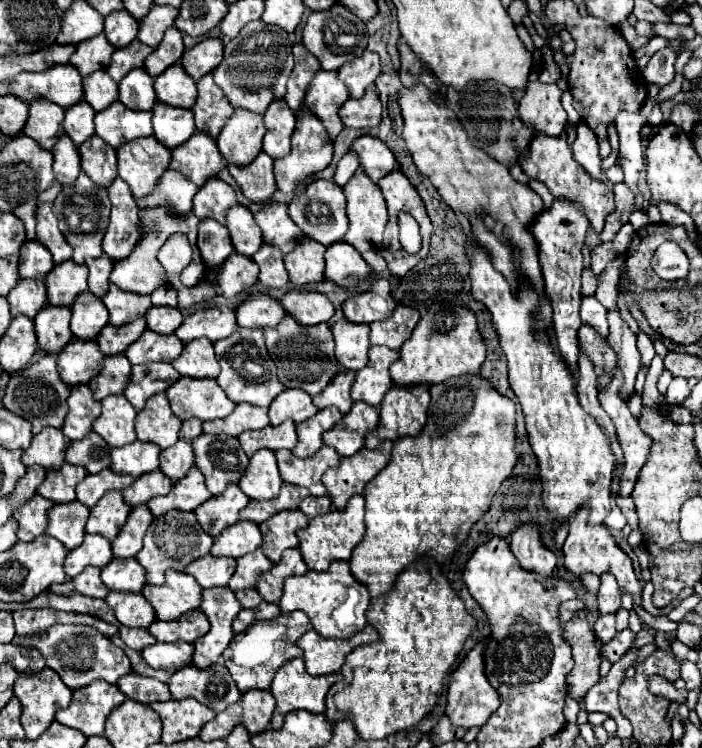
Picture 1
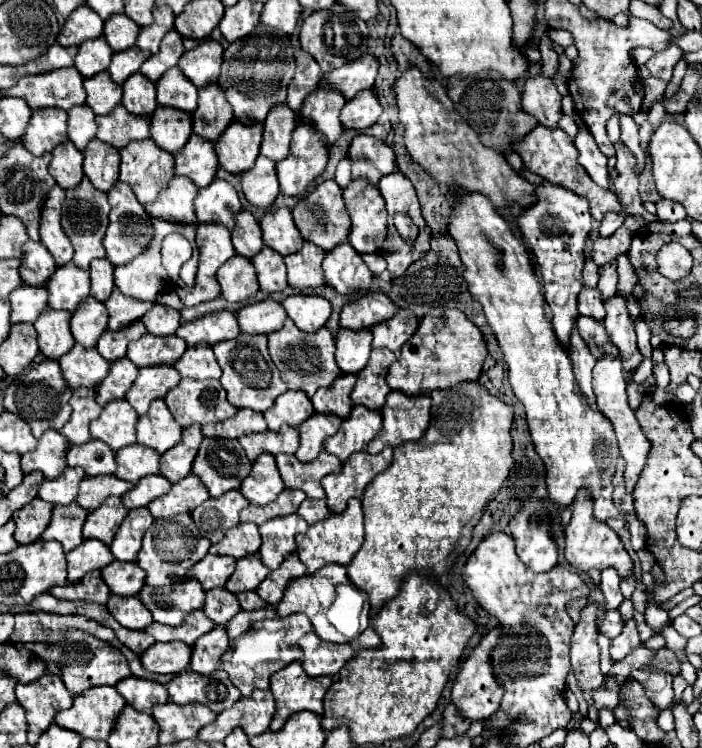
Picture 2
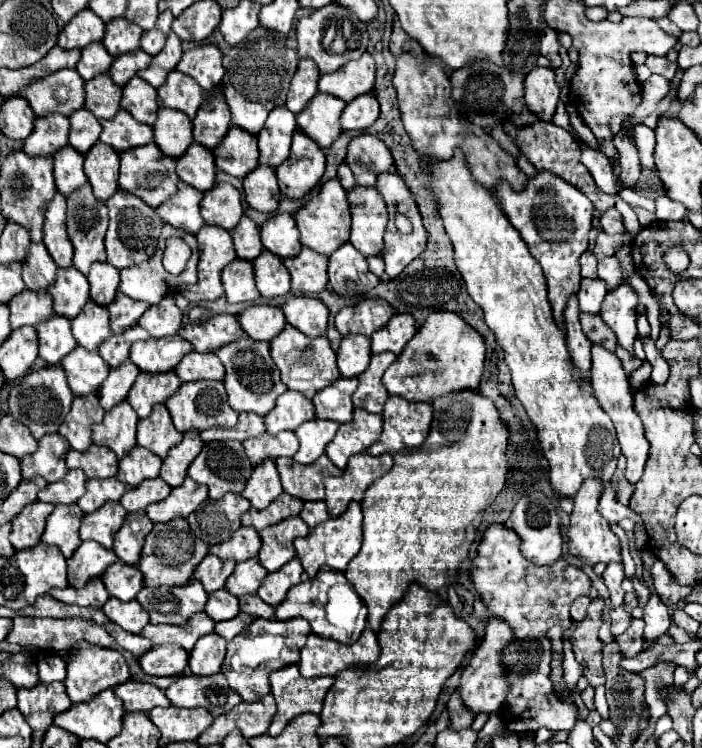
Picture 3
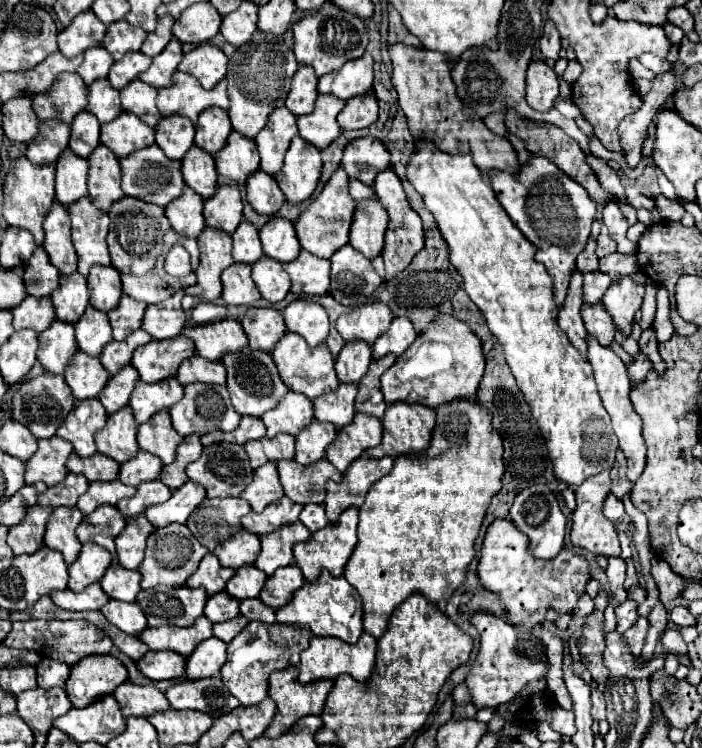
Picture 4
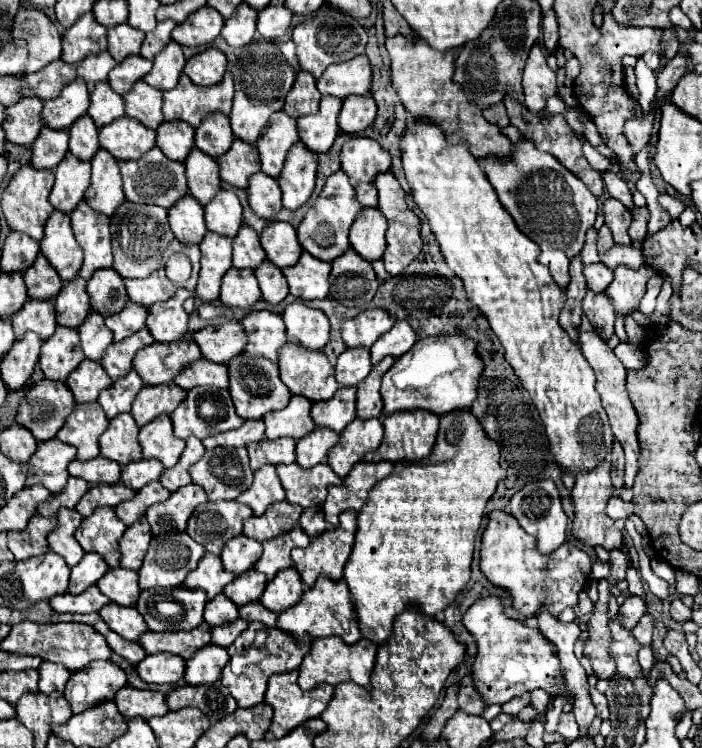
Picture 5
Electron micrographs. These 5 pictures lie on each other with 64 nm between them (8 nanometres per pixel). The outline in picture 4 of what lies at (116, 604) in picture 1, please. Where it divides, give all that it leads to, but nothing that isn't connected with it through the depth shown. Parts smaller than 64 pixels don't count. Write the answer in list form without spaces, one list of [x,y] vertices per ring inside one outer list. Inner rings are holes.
[[[108,600],[100,612],[110,620],[110,624],[118,626],[126,634],[138,636],[146,628],[146,616],[140,612],[140,604],[136,602],[124,604],[118,600]]]

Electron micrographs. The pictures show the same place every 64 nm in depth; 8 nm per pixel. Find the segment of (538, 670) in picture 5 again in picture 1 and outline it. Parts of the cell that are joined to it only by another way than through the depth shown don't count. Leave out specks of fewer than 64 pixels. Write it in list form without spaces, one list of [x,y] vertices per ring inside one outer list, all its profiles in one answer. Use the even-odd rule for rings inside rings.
[[[478,642],[458,664],[458,668],[452,672],[450,682],[448,682],[448,704],[446,704],[446,714],[452,720],[454,726],[458,728],[480,728],[488,722],[492,712],[500,706],[498,692],[488,684],[486,672],[484,672],[484,648],[486,642]]]

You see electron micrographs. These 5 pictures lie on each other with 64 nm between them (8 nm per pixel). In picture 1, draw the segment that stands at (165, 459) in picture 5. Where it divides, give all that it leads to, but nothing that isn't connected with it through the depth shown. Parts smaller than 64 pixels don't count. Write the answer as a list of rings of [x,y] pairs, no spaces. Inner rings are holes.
[[[164,392],[150,396],[148,404],[136,416],[136,438],[142,442],[154,442],[160,448],[176,444],[180,432],[180,420],[170,410],[168,396]]]

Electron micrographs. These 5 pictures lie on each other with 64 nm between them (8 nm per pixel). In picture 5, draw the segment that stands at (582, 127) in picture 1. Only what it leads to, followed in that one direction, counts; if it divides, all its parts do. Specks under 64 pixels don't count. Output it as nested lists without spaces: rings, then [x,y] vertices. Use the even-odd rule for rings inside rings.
[[[604,172],[602,174],[602,180],[604,180],[604,186],[608,190],[608,194],[616,200],[620,200],[626,208],[632,208],[634,202],[632,202],[632,194],[630,194],[630,188],[628,184],[614,172]]]

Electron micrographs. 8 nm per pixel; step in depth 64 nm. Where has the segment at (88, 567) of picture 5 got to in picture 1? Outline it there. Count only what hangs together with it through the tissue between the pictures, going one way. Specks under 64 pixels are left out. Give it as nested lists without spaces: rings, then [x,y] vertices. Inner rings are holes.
[[[86,534],[84,542],[76,548],[70,550],[66,560],[64,560],[64,570],[68,574],[68,578],[74,578],[76,574],[80,574],[86,566],[106,566],[108,562],[112,562],[112,544],[108,540],[104,540],[104,536],[96,536],[96,534]]]

